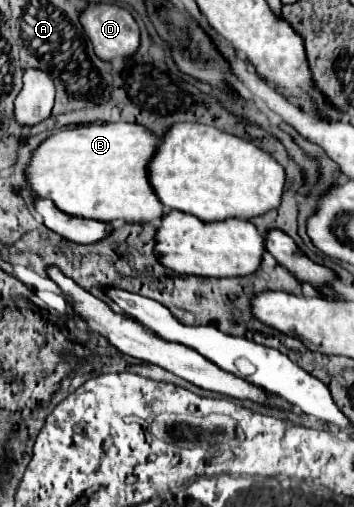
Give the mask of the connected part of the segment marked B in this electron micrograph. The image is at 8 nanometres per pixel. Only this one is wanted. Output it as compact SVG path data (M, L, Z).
M102 123L102 125L82 125L82 127L74 127L74 129L64 129L64 131L58 131L58 133L52 133L48 139L44 139L34 151L32 151L32 157L24 169L26 173L26 183L28 183L28 189L32 193L32 197L36 199L50 199L56 209L60 209L62 213L70 213L72 217L84 217L84 219L96 219L96 221L128 221L128 223L138 223L140 219L142 221L152 221L152 219L160 219L164 215L164 207L162 203L158 201L154 189L150 187L148 183L148 171L146 171L146 165L148 165L148 159L150 155L154 155L156 151L156 145L158 145L158 137L150 135L142 125L136 125L136 123Z

